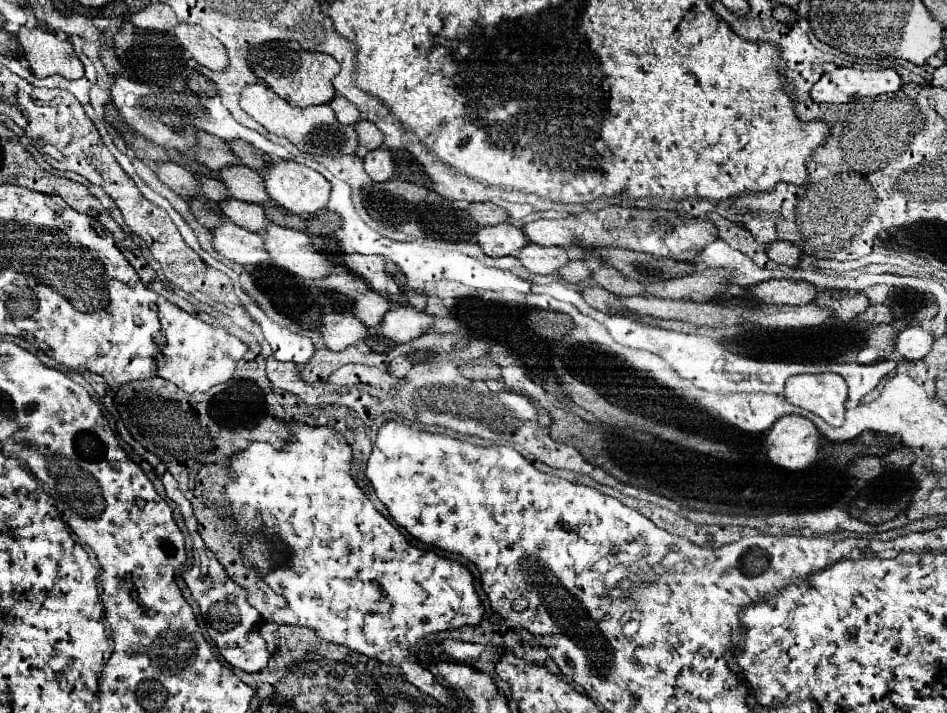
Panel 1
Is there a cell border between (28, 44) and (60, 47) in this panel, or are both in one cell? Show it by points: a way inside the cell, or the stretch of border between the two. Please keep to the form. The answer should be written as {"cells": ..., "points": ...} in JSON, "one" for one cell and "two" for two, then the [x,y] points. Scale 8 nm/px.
{"cells":"one","points":[[44,47]]}

